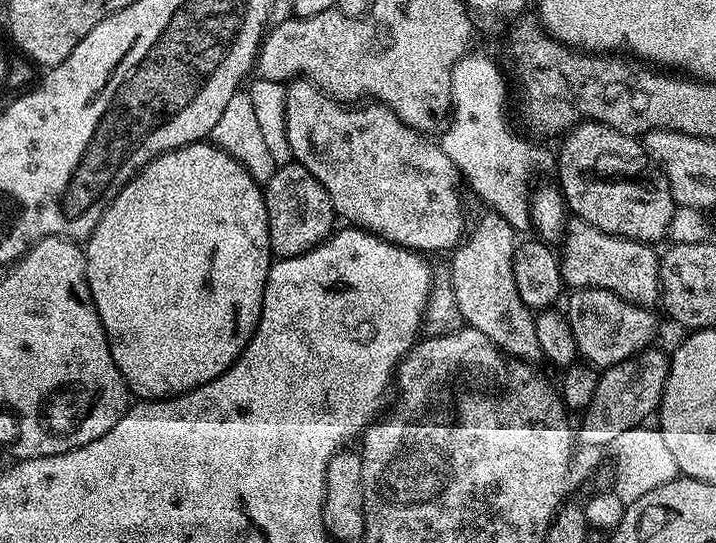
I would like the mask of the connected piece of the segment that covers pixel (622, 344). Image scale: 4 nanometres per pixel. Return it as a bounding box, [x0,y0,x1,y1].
[566,288,656,370]

